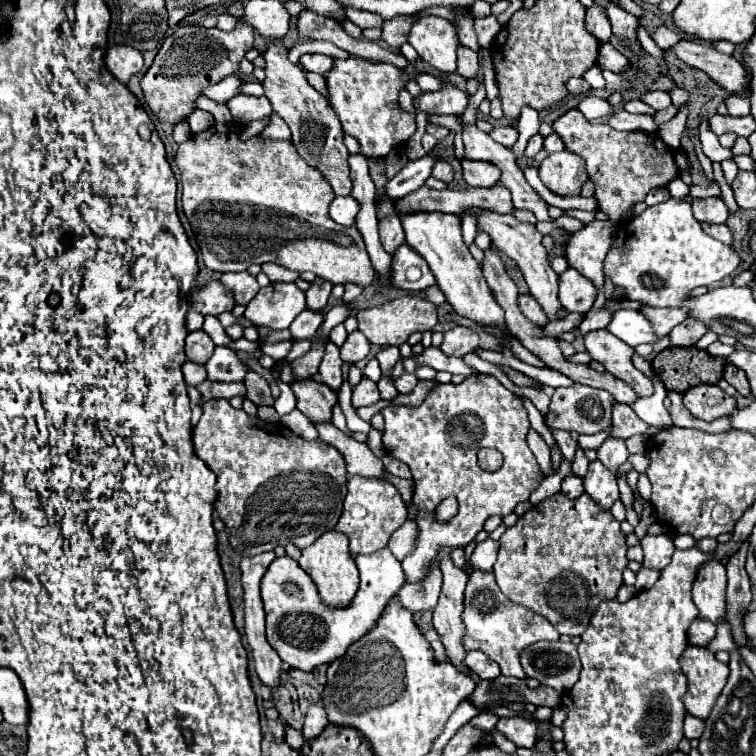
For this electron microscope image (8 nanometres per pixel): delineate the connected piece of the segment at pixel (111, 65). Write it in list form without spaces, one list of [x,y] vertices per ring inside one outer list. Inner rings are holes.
[[[126,45],[110,47],[106,53],[106,67],[118,81],[126,85],[130,77],[136,75],[144,67],[144,57],[134,47],[126,47]]]

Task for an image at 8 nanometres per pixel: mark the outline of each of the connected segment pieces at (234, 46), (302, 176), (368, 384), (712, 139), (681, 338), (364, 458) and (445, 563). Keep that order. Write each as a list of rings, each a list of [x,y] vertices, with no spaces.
[[[244,9],[242,13],[236,13],[236,17],[240,21],[232,31],[220,31],[216,27],[178,27],[166,37],[152,67],[142,79],[144,101],[160,121],[174,125],[180,119],[186,119],[194,111],[194,97],[200,95],[208,83],[218,83],[238,71],[246,51],[254,47],[254,29],[242,21]]]
[[[236,121],[214,123],[210,129],[192,133],[188,141],[180,143],[174,157],[182,175],[182,207],[194,229],[204,265],[212,271],[226,273],[246,271],[252,263],[276,263],[298,273],[312,271],[316,277],[334,285],[356,283],[368,287],[374,281],[374,269],[362,235],[356,227],[342,229],[342,225],[332,221],[328,207],[336,195],[322,173],[306,165],[292,141],[262,137],[242,141],[240,133],[242,125]]]
[[[362,379],[354,391],[352,391],[352,405],[354,409],[364,407],[364,405],[374,405],[380,401],[380,393],[378,393],[378,385],[370,379]]]
[[[708,117],[702,119],[700,123],[700,143],[702,143],[702,151],[706,157],[710,157],[712,161],[718,161],[722,163],[724,159],[732,159],[732,149],[724,149],[720,143],[718,143],[718,137],[708,129]]]
[[[690,317],[690,319],[686,319],[684,325],[674,327],[668,337],[674,347],[692,347],[706,333],[708,333],[708,327],[702,321]]]
[[[326,423],[326,425],[316,425],[320,439],[330,443],[332,447],[336,447],[340,451],[340,455],[346,461],[346,471],[350,477],[354,475],[362,475],[362,477],[382,477],[382,473],[386,471],[382,461],[368,449],[366,443],[358,443],[356,439],[344,435],[340,429],[334,427],[334,423]]]
[[[450,555],[442,557],[440,569],[444,575],[444,585],[438,605],[434,607],[434,629],[444,645],[450,663],[454,663],[454,667],[466,675],[468,673],[468,667],[464,665],[466,651],[462,647],[466,627],[462,621],[462,611],[464,611],[464,589],[468,575],[464,569],[458,569],[452,563]]]

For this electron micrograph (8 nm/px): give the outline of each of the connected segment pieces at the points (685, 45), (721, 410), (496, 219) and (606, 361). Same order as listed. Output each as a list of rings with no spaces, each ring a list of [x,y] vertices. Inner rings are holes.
[[[680,41],[672,49],[684,63],[704,71],[714,83],[718,83],[728,95],[740,95],[750,97],[750,83],[752,75],[746,69],[746,65],[732,55],[716,51],[708,43],[696,43],[696,41]]]
[[[696,385],[684,393],[684,405],[688,411],[704,421],[732,415],[736,411],[736,399],[726,395],[718,385]]]
[[[468,209],[468,211],[478,213],[478,229],[486,229],[486,233],[492,237],[492,243],[496,245],[496,249],[500,249],[502,253],[506,253],[508,257],[512,257],[518,263],[518,267],[528,283],[530,293],[542,305],[546,317],[550,321],[554,321],[556,313],[562,309],[562,305],[558,301],[558,275],[548,265],[548,253],[544,255],[546,247],[542,245],[542,235],[536,231],[536,227],[532,223],[518,221],[512,213],[500,215],[500,213],[492,213],[492,211],[480,211],[480,209]]]
[[[608,329],[590,331],[586,335],[586,351],[594,361],[600,361],[608,373],[630,385],[638,397],[650,397],[654,393],[652,379],[632,365],[634,349],[614,337]]]

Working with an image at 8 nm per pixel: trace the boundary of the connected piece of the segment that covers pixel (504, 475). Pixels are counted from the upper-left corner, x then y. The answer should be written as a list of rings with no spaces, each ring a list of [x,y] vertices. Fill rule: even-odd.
[[[478,375],[478,377],[468,377],[460,385],[436,385],[428,397],[424,399],[422,405],[416,409],[406,409],[406,407],[384,407],[382,411],[384,417],[384,435],[382,443],[388,455],[404,461],[414,479],[414,505],[418,507],[418,537],[414,551],[402,559],[402,569],[406,583],[422,581],[428,573],[428,569],[434,565],[436,555],[440,553],[442,547],[466,547],[468,543],[474,541],[474,537],[482,531],[484,521],[490,515],[508,515],[514,511],[514,507],[522,501],[528,501],[530,493],[540,485],[544,479],[544,473],[540,471],[528,443],[526,435],[530,429],[528,413],[522,405],[522,399],[510,393],[506,387],[502,387],[494,377],[490,375]],[[482,447],[494,447],[504,455],[504,465],[496,473],[486,473],[478,467],[476,463],[476,453]],[[454,495],[458,499],[458,515],[446,523],[438,523],[434,513],[436,507],[440,505],[442,499]]]

